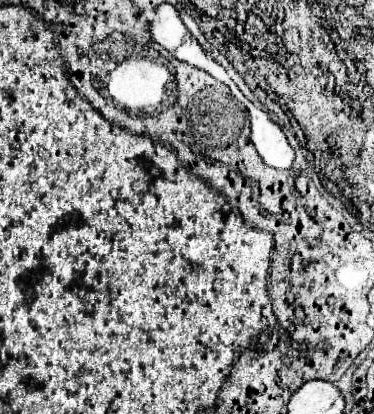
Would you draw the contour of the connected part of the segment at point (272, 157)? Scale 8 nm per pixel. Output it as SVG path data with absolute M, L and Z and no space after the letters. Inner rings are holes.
M270 118L260 120L260 122L250 122L250 140L260 156L260 160L266 166L272 168L290 168L294 162L294 150L288 144L284 132L280 130L278 124L270 122Z

